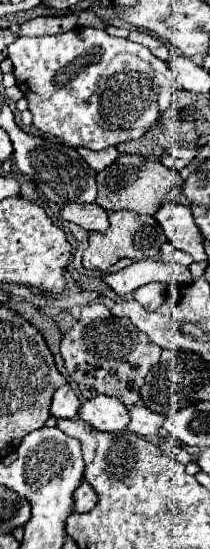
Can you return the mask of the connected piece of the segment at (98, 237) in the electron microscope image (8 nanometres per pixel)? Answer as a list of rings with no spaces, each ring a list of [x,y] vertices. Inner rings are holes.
[[[114,211],[108,215],[108,221],[110,221],[110,229],[106,233],[96,231],[90,235],[90,245],[82,255],[82,265],[86,269],[108,271],[114,263],[118,263],[124,257],[154,259],[158,255],[160,247],[166,243],[164,229],[150,215],[136,215],[132,211]]]

